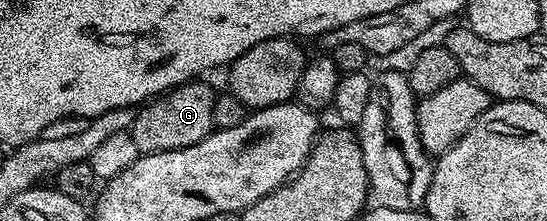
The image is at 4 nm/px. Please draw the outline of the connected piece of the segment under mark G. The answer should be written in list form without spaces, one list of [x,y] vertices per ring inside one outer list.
[[[205,80],[184,82],[173,90],[144,103],[133,115],[131,133],[135,140],[138,155],[158,154],[168,150],[178,150],[203,141],[213,133],[213,113],[215,112],[215,90]]]

